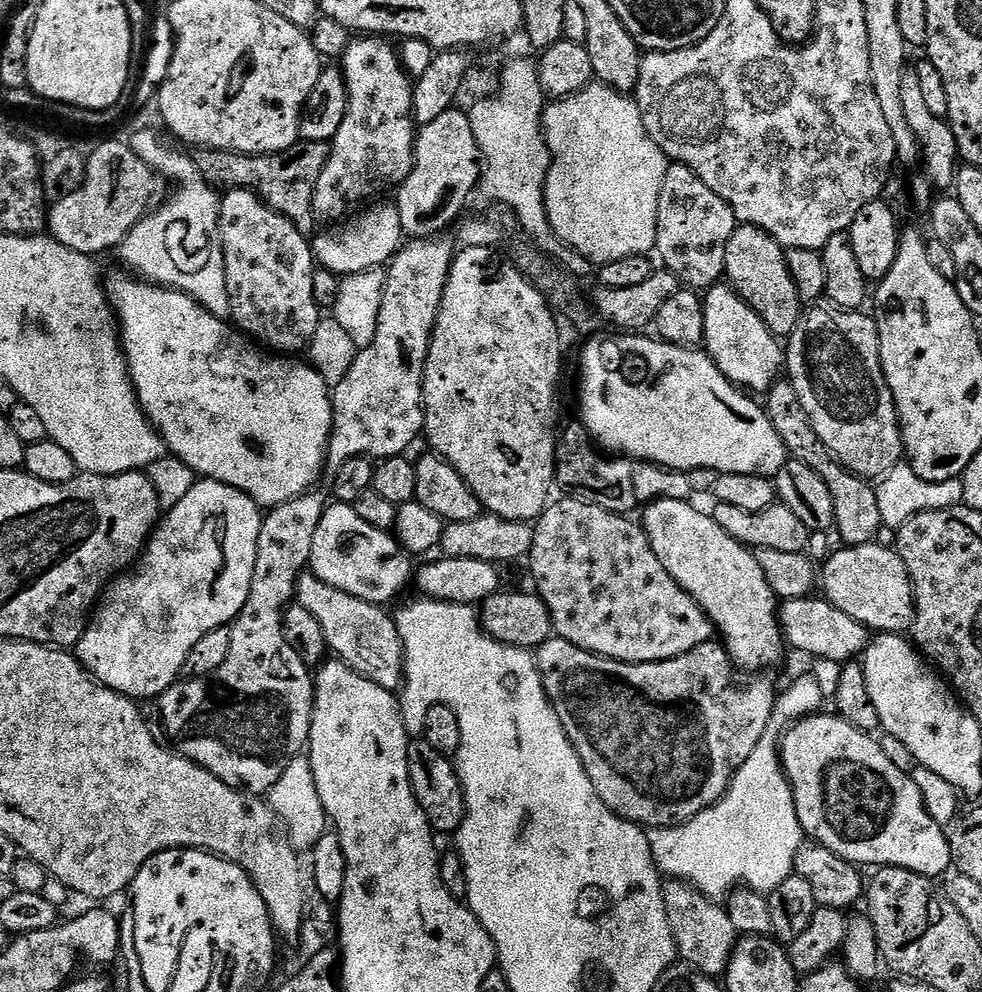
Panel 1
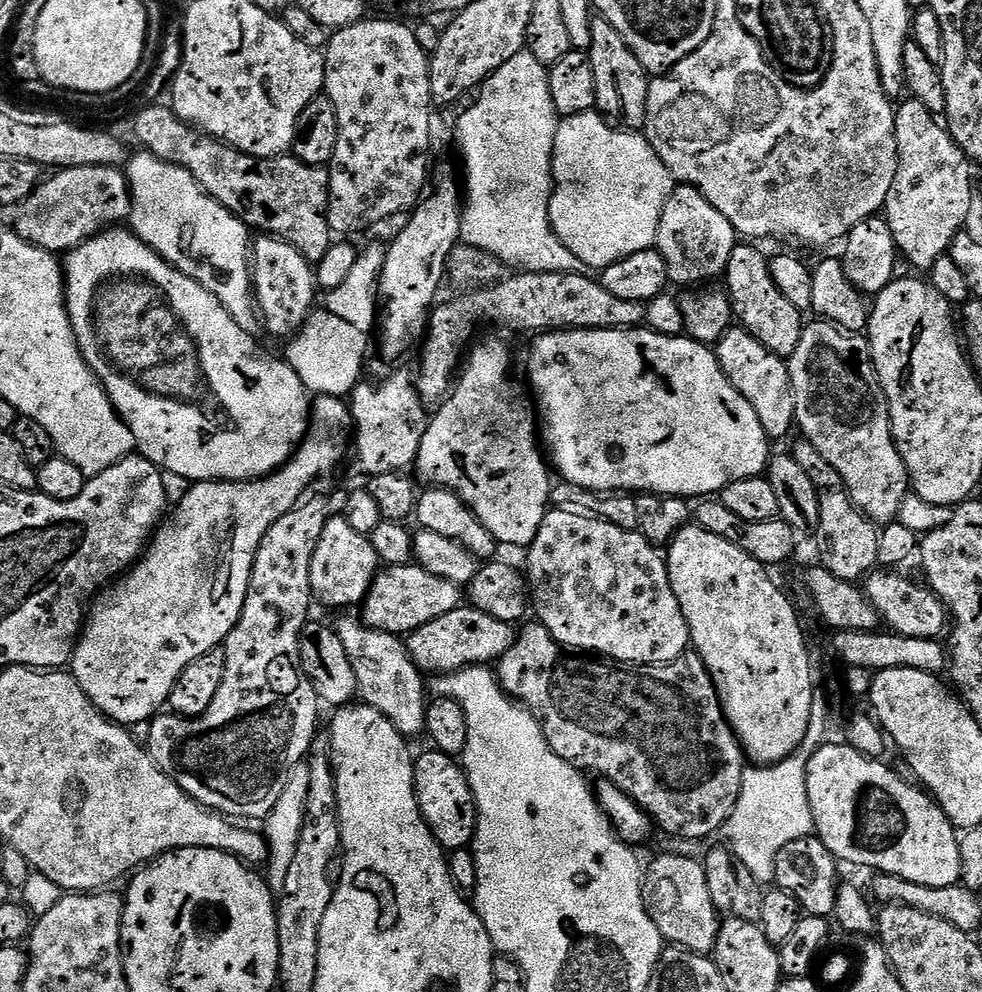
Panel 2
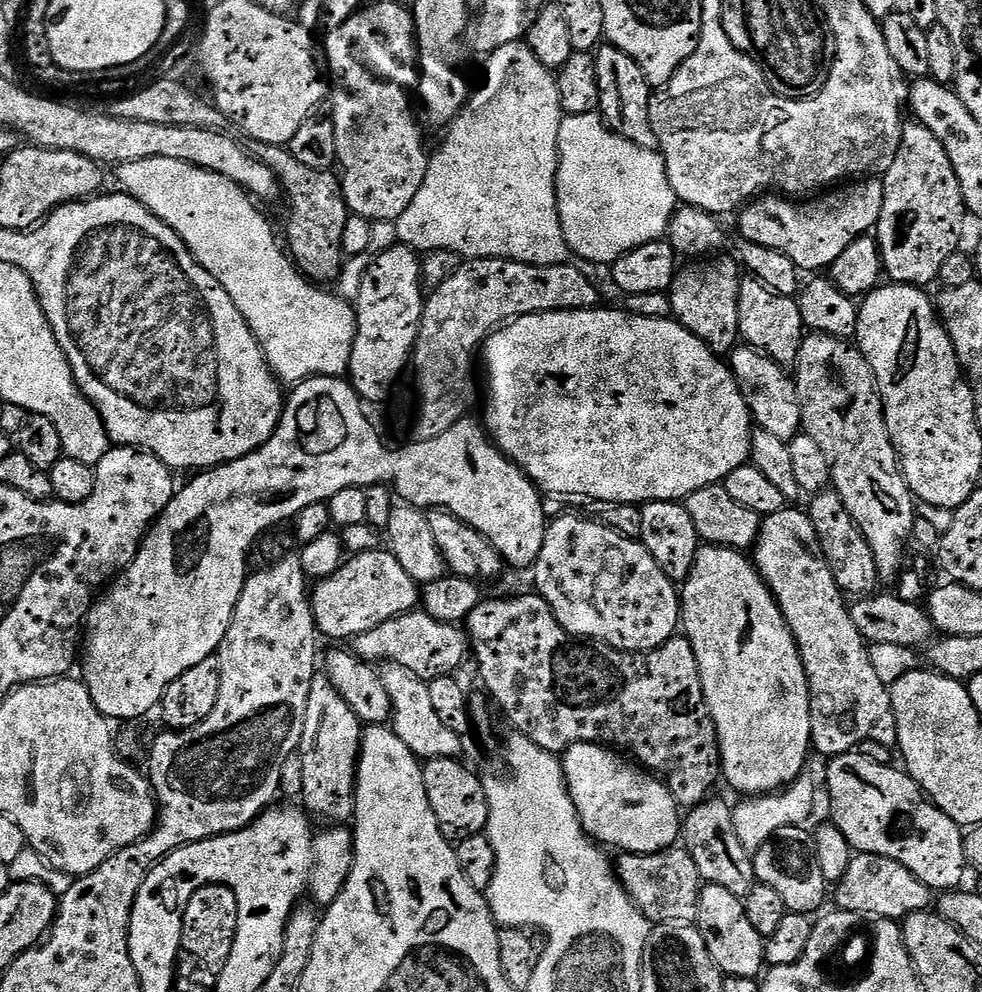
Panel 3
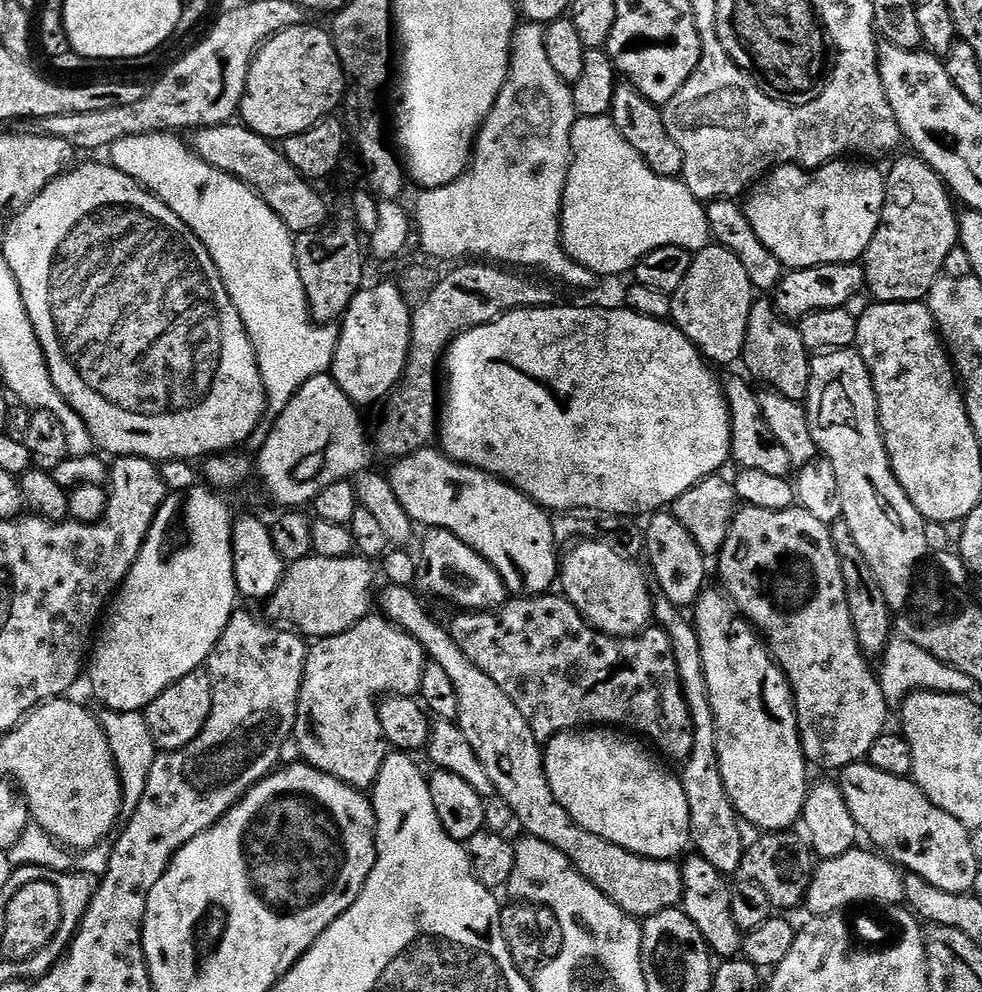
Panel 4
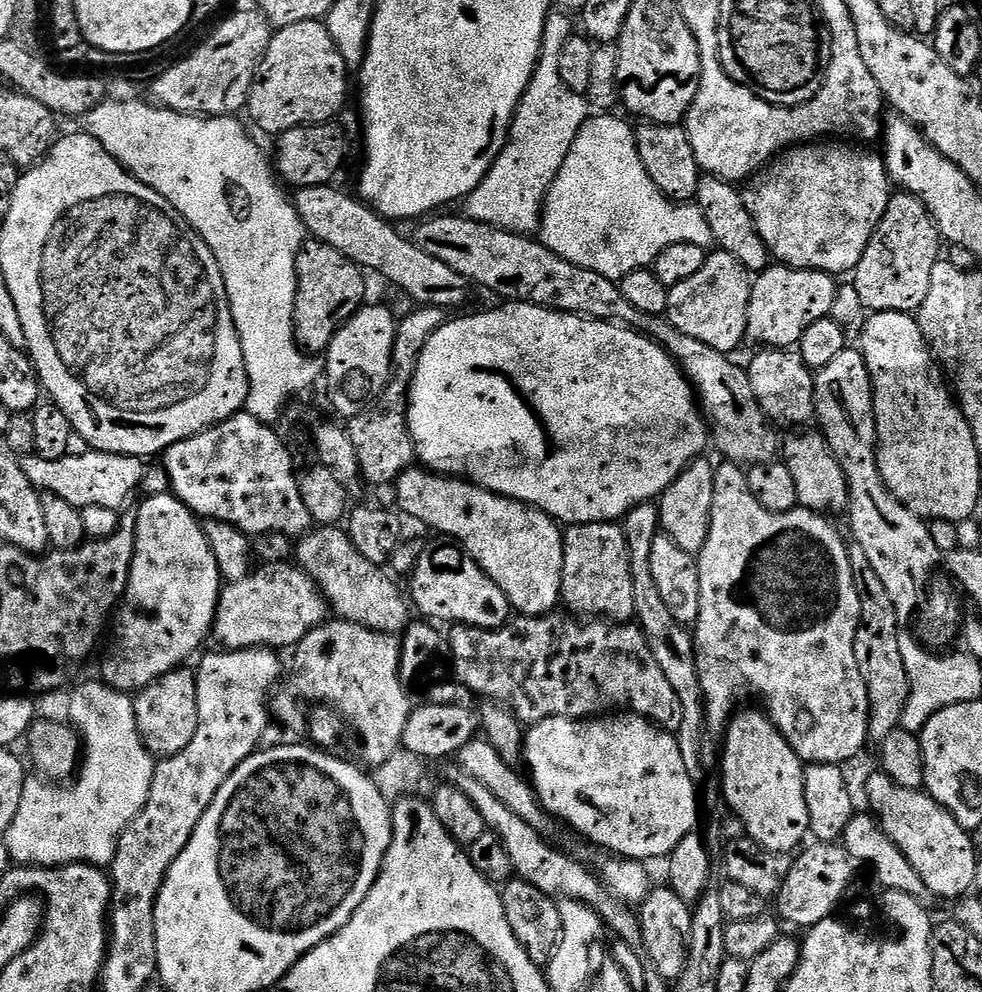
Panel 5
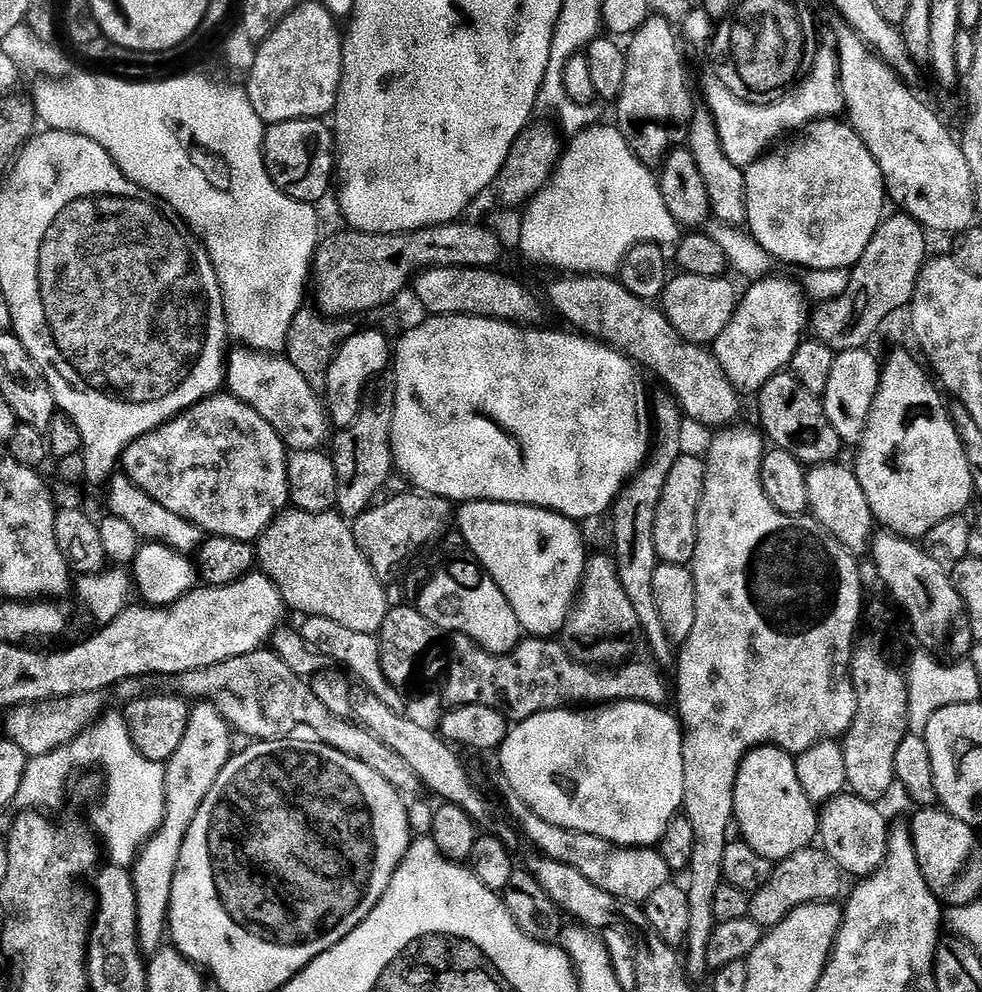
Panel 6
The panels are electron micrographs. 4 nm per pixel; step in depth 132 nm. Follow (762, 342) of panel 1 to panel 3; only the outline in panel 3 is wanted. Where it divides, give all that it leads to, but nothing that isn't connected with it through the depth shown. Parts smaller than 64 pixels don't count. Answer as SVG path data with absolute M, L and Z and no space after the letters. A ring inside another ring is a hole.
M747 346L732 349L730 367L755 427L766 430L766 434L774 434L774 438L795 441L795 436L801 435L804 419L796 381L790 375L789 369L783 364L774 362L765 352Z

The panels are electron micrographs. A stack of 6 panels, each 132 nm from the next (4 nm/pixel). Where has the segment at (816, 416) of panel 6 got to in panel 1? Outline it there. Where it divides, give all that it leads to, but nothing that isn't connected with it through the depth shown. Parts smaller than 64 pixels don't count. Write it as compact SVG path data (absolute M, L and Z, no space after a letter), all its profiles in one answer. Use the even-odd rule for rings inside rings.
M740 224L726 246L724 274L732 289L766 322L766 326L777 338L791 337L792 331L800 325L802 301L790 278L790 266L786 262L786 249L766 230L749 224Z

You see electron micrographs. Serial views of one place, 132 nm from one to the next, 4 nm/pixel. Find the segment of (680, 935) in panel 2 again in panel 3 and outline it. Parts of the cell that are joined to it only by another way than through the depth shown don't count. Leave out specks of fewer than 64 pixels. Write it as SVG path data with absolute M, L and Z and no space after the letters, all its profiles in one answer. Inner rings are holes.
M673 846L660 852L626 852L619 858L614 864L616 878L649 922L658 925L695 921L702 881L687 848Z

